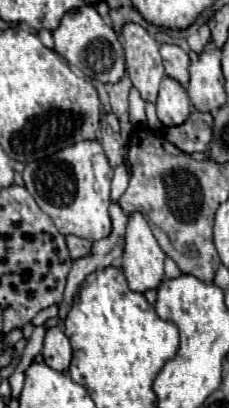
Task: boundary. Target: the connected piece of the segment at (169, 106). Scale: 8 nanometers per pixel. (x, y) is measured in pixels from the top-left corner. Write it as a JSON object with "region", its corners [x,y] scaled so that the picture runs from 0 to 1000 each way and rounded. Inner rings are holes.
{"region":[[[721,189],[703,203],[694,243],[686,243],[686,287],[712,306],[764,311],[799,306],[834,282],[834,252],[817,223],[747,189]]]}

